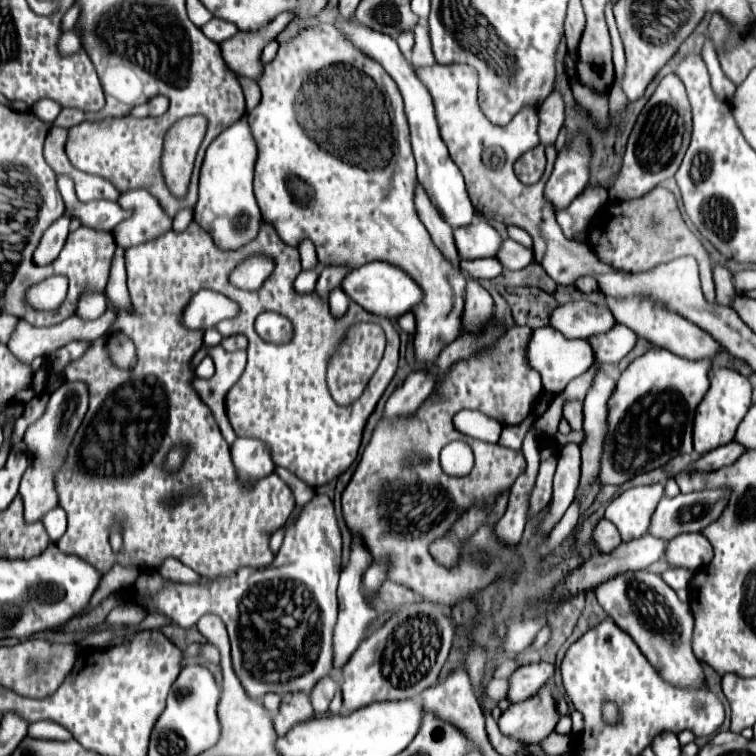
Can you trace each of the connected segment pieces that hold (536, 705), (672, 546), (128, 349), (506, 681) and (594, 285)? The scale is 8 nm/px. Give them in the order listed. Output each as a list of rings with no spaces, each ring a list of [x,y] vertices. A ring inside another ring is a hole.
[[[548,684],[532,698],[512,704],[508,710],[504,710],[498,720],[500,732],[524,746],[540,744],[540,740],[554,730],[560,718],[552,688],[554,684]]]
[[[680,534],[668,542],[666,560],[670,566],[700,570],[712,560],[712,544],[704,534]]]
[[[120,332],[110,334],[108,354],[110,354],[110,360],[114,362],[114,366],[118,366],[120,370],[134,368],[134,362],[136,362],[136,346],[124,334],[120,334]]]
[[[494,678],[490,680],[490,684],[486,686],[486,696],[490,696],[492,700],[504,700],[506,698],[506,690],[510,688],[510,678]]]
[[[582,276],[576,280],[576,288],[582,292],[594,292],[598,290],[598,280],[594,276]]]

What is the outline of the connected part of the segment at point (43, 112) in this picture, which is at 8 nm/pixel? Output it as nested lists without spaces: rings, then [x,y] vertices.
[[[44,98],[44,100],[38,100],[36,104],[34,104],[34,108],[32,108],[32,112],[40,118],[40,120],[44,120],[44,122],[48,122],[48,124],[52,124],[54,120],[56,120],[56,116],[60,114],[60,104],[56,104],[54,100],[48,100],[48,98]]]

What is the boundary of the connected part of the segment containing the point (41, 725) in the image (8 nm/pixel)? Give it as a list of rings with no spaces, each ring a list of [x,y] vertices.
[[[40,720],[40,722],[30,724],[28,736],[44,738],[44,740],[72,740],[70,730],[66,730],[64,726],[52,722],[52,720]]]

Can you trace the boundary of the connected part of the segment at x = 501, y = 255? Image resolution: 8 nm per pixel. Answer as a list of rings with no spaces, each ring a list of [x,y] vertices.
[[[504,240],[502,248],[498,252],[498,260],[502,262],[502,266],[506,270],[522,270],[534,262],[534,252],[514,240]]]

